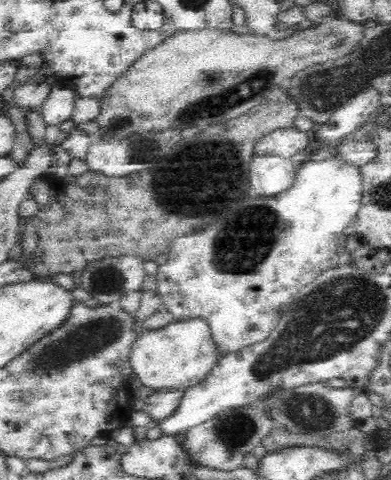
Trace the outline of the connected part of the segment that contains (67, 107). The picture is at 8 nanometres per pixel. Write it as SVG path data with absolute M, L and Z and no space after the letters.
M60 84L53 85L47 99L39 107L45 125L55 127L70 119L76 99L75 90L61 87Z

